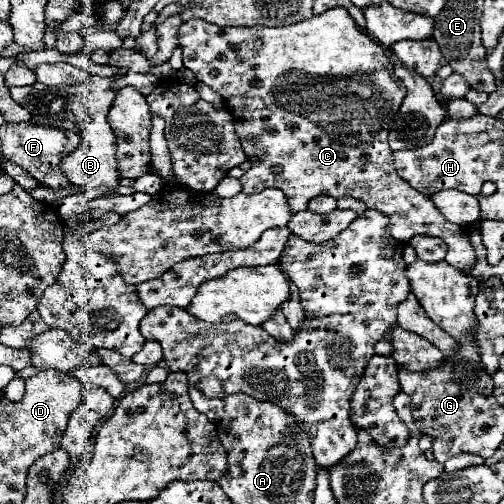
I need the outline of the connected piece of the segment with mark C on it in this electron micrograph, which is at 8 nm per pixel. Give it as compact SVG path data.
M344 8L314 14L302 22L284 28L268 26L232 26L218 28L204 20L188 20L178 30L182 62L196 78L218 92L234 118L240 144L252 162L252 168L240 178L242 192L262 192L268 186L278 188L288 198L290 210L302 212L314 196L352 196L380 210L390 218L390 234L402 242L414 236L436 236L448 244L446 262L468 274L476 264L476 252L462 226L448 222L434 206L430 196L410 188L394 170L392 150L388 146L388 122L398 112L406 88L394 76L384 50L358 32L354 20Z

